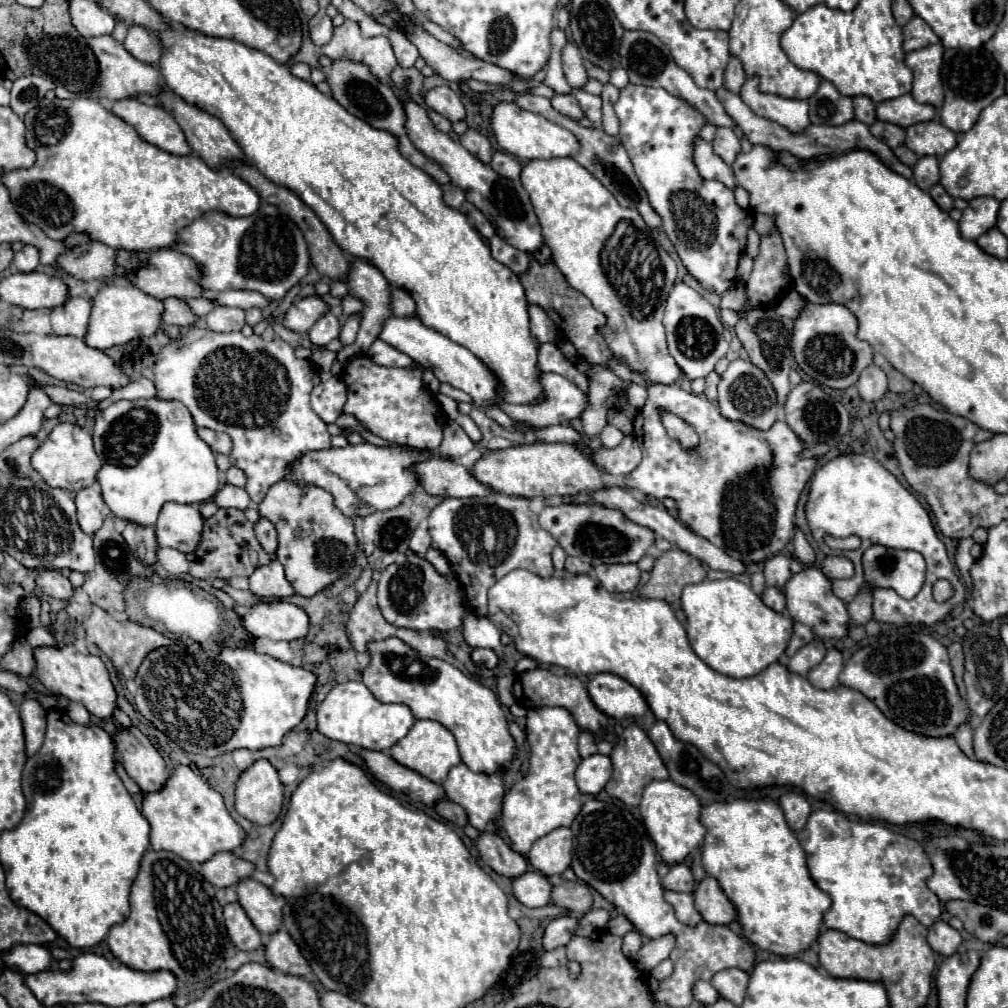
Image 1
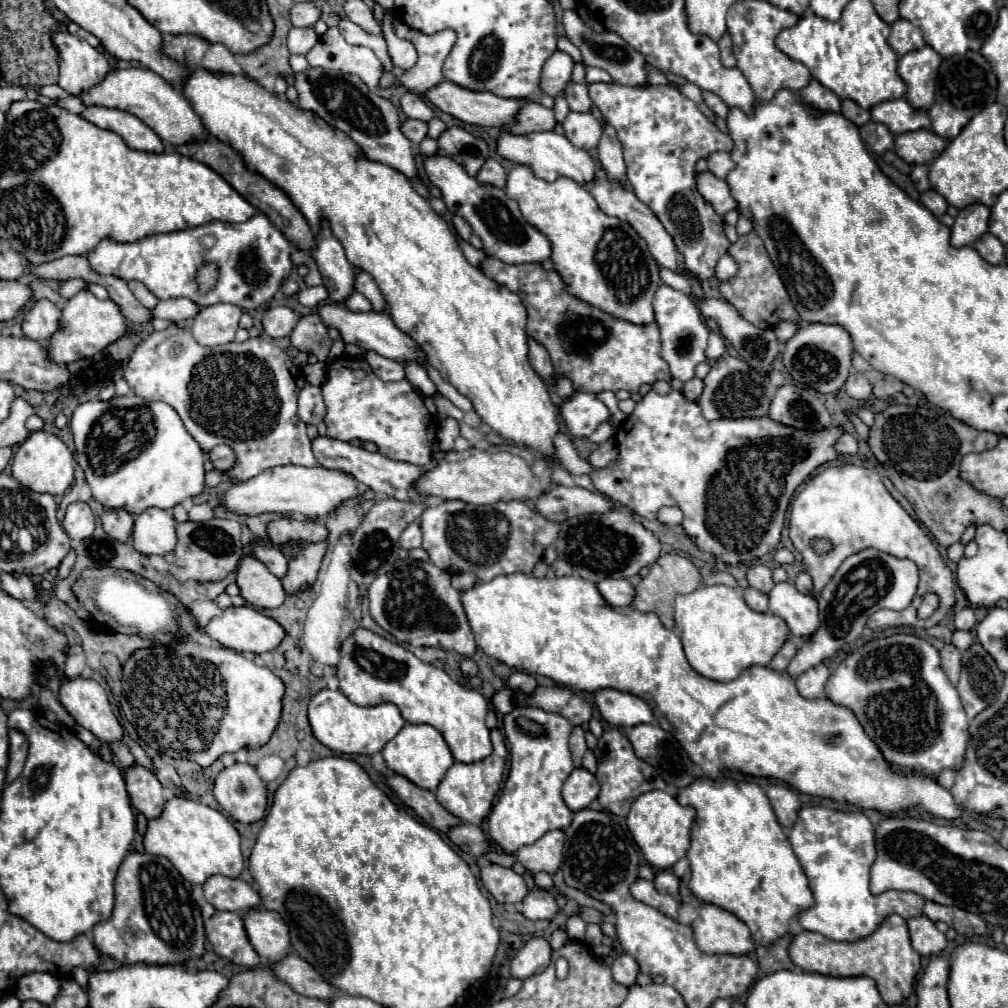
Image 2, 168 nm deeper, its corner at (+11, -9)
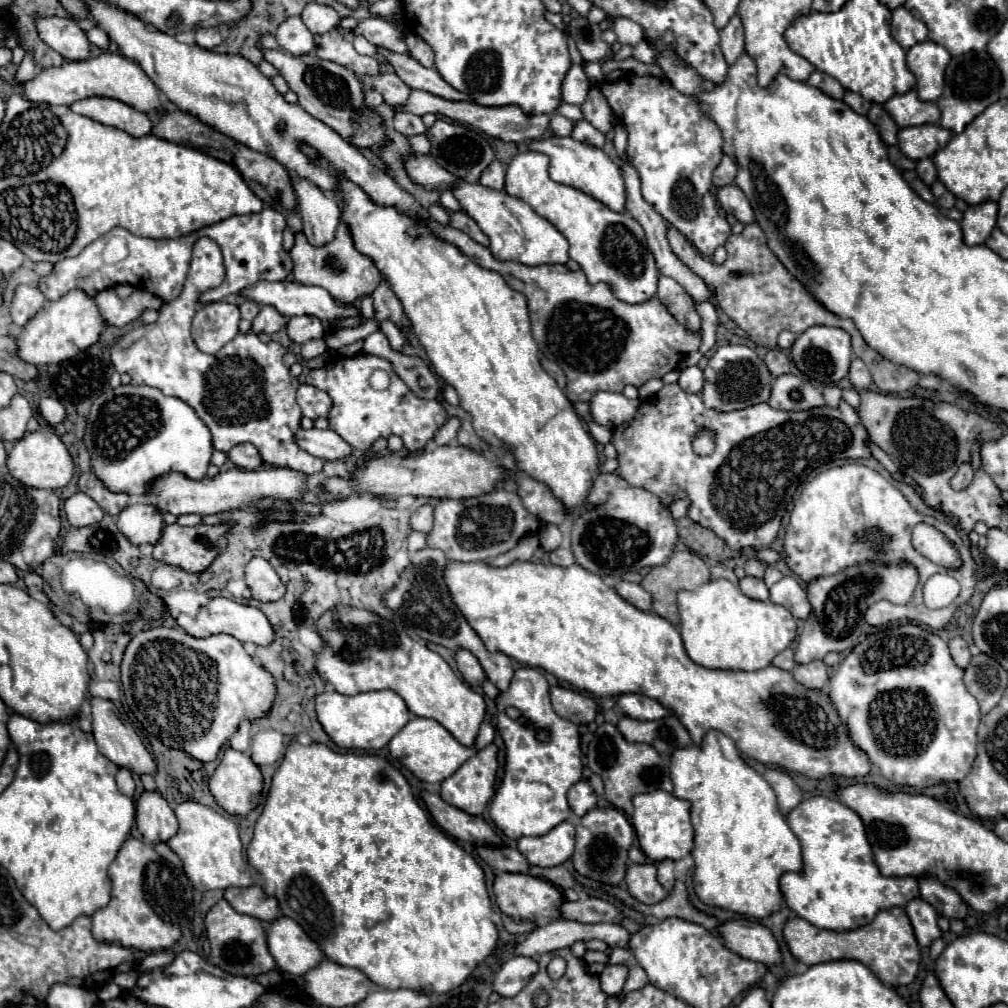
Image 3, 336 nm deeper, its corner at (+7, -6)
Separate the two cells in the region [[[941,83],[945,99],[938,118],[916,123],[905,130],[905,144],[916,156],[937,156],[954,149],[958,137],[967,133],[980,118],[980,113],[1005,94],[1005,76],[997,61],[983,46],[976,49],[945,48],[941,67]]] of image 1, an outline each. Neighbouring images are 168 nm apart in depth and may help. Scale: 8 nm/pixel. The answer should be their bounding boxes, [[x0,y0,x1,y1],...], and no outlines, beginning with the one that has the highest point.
[[938,46,1005,135],[905,118,959,156]]

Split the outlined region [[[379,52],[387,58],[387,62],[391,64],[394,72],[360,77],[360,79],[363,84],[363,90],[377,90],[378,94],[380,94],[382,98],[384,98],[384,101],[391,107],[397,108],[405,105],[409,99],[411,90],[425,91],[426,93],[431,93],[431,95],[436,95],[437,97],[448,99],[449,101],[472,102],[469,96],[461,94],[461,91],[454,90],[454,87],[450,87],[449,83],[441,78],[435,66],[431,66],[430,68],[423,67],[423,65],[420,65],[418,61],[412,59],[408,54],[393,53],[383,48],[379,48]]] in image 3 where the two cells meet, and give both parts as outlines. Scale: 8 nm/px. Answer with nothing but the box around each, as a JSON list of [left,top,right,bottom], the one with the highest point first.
[[379,48,472,102],[360,72,412,108]]

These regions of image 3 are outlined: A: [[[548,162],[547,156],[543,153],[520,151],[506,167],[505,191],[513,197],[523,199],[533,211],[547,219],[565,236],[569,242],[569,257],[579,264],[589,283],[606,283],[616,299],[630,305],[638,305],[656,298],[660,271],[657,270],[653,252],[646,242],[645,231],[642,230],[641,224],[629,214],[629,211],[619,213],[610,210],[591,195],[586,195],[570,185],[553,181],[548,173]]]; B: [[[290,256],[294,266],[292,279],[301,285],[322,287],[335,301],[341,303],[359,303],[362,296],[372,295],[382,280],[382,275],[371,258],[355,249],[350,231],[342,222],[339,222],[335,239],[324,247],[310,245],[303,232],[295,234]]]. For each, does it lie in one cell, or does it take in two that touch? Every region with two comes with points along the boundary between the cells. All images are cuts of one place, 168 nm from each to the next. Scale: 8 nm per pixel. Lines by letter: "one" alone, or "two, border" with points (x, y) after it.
A: one
B: one

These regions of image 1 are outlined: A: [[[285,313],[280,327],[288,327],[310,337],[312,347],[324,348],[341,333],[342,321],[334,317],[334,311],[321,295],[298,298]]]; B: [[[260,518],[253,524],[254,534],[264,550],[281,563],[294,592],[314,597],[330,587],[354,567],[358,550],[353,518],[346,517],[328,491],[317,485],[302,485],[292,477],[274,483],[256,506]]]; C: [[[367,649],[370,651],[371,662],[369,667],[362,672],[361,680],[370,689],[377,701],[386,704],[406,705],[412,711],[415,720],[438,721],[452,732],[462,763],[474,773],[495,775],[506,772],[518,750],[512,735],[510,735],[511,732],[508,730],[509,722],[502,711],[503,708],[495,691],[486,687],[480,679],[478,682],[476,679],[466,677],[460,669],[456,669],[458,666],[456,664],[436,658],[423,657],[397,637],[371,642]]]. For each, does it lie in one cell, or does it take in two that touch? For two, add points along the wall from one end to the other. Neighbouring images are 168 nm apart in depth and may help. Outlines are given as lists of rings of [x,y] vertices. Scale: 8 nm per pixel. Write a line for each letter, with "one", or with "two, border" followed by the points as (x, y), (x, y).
A: two, border (331, 311), (328, 310), (304, 333)
B: two, border (261, 516), (267, 518), (275, 529), (277, 541), (275, 555)
C: one

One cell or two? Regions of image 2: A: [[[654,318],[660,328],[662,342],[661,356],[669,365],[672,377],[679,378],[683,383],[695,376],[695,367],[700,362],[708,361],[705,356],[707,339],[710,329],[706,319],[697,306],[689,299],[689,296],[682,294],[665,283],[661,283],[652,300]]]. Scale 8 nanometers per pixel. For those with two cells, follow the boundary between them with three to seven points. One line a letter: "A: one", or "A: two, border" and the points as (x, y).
A: one

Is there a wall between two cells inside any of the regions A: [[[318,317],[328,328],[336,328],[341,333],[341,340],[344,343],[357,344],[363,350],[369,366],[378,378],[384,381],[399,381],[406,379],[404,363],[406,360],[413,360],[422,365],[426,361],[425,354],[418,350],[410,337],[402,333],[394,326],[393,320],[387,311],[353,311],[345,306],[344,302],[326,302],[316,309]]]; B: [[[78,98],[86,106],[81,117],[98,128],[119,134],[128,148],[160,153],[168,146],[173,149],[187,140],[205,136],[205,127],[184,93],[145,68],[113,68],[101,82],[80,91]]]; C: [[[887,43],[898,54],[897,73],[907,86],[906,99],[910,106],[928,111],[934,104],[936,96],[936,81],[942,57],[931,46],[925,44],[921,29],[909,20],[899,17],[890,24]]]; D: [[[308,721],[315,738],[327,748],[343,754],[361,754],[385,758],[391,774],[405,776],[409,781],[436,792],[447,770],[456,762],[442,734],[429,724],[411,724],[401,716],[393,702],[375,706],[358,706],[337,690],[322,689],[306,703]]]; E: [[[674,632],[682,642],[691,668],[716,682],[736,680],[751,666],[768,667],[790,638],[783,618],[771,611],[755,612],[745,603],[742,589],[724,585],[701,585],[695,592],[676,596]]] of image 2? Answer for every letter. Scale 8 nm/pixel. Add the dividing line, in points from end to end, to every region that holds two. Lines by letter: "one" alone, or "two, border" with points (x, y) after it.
A: two, border (366, 351), (374, 350), (403, 363)
B: two, border (86, 107), (102, 105), (128, 111), (146, 123), (167, 146)
C: two, border (925, 45), (918, 49), (912, 49), (898, 57)
D: two, border (406, 722), (382, 748), (380, 755)
E: one

